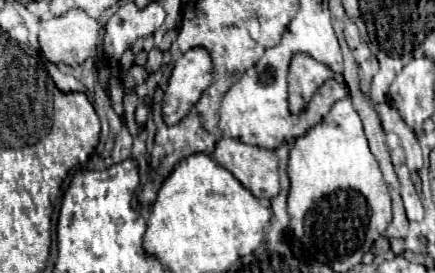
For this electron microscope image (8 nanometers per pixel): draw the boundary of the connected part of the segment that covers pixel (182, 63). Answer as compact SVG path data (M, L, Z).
M190 49L176 63L162 101L166 125L176 125L200 99L212 81L212 61L208 51Z

